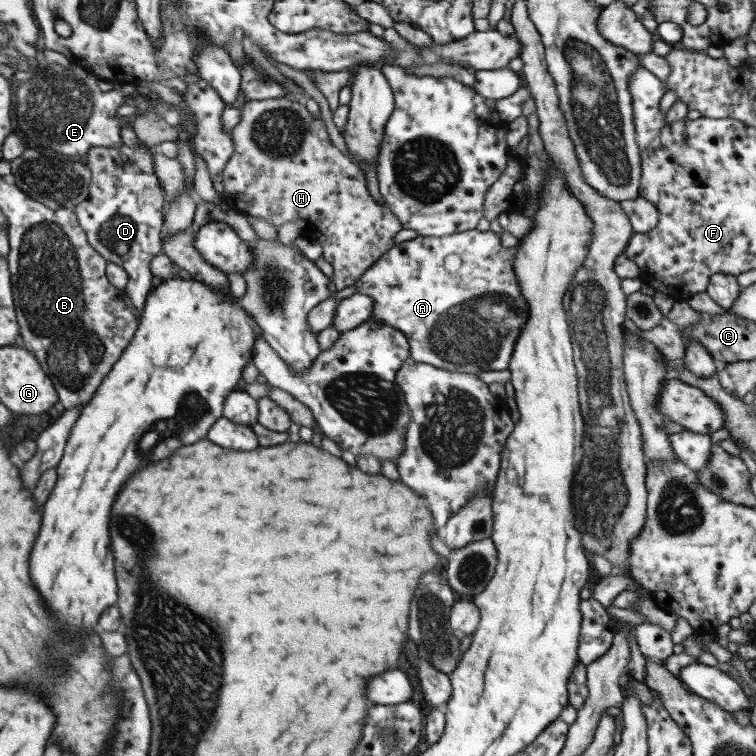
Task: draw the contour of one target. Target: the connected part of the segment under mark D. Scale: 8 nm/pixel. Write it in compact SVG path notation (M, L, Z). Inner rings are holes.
M122 144L118 148L96 146L96 148L88 150L83 160L90 168L90 186L88 187L87 198L72 209L86 233L90 246L108 262L121 266L128 273L128 284L124 289L130 297L133 314L139 316L152 288L153 274L150 271L152 258L163 252L163 208L167 204L166 192L160 186L160 178L154 172L152 149L144 144L140 144L136 148L126 146L126 144Z

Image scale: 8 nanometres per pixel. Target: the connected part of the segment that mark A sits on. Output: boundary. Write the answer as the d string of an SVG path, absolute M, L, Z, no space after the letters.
M478 229L465 230L449 234L443 237L422 237L418 236L412 240L408 240L398 245L394 245L388 252L385 252L370 266L369 270L354 282L356 292L368 294L372 297L372 316L368 321L376 321L376 323L384 323L385 326L392 326L393 329L400 330L404 336L408 338L410 353L413 362L420 362L443 370L459 371L460 373L480 374L484 371L504 371L509 369L509 363L513 354L514 346L520 337L522 328L528 320L528 301L522 295L522 289L516 281L516 273L514 273L514 258L518 252L517 243L515 246L506 248L500 241L500 235L489 229L488 231L480 231Z

